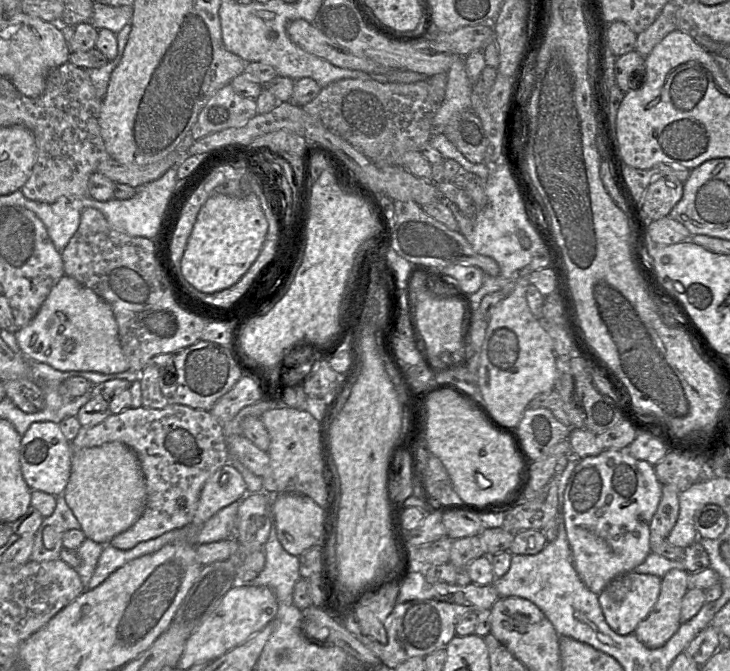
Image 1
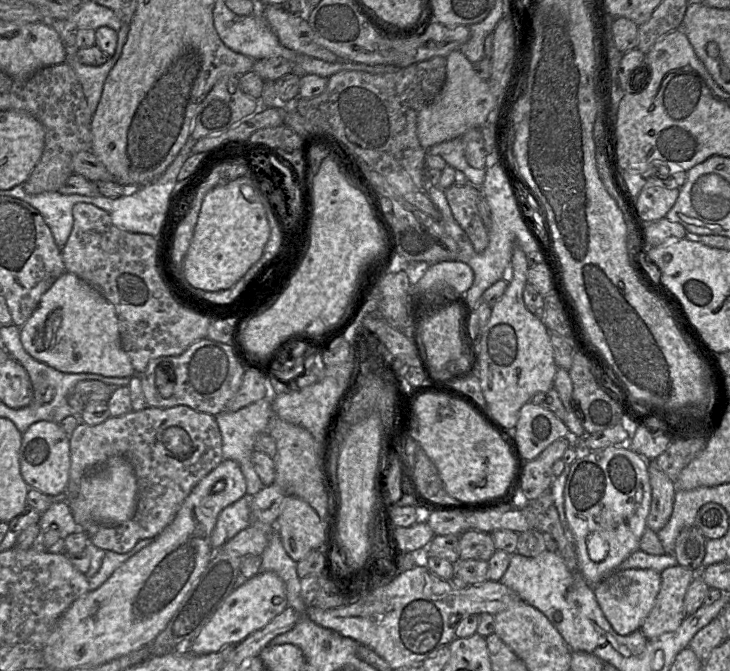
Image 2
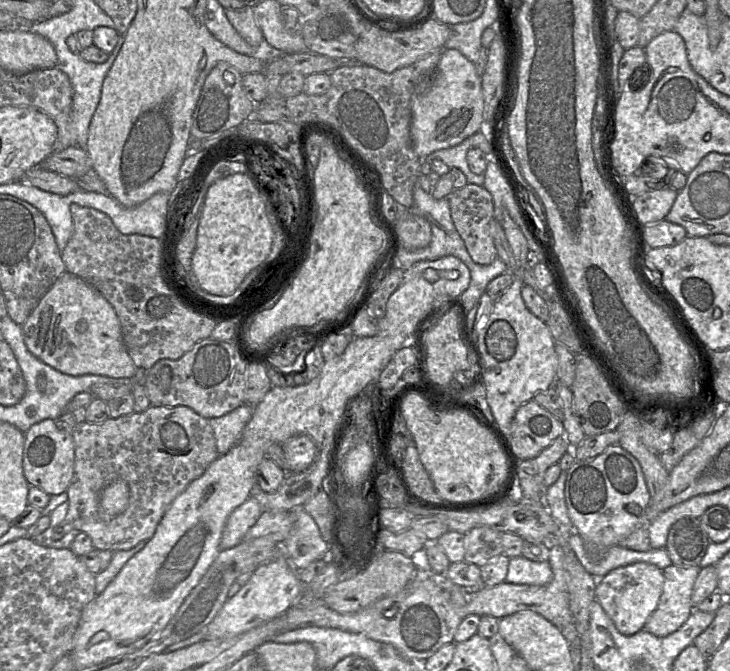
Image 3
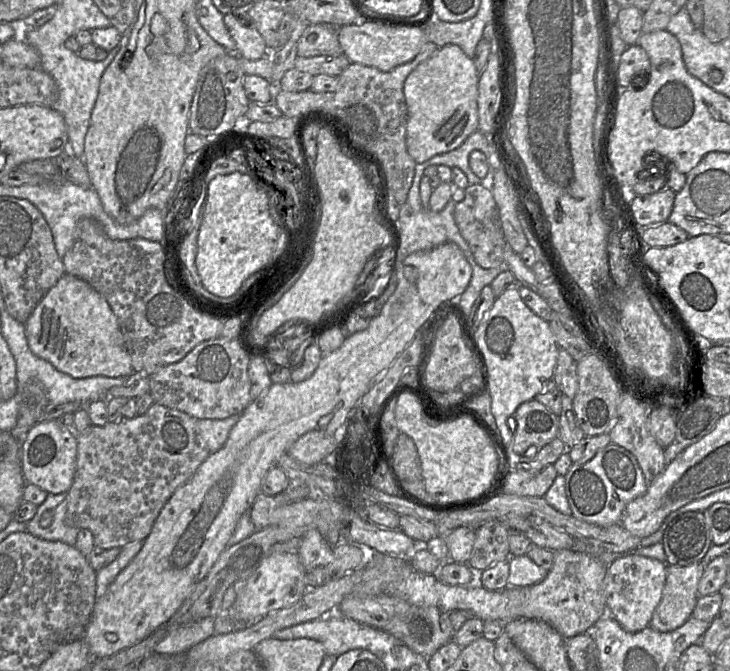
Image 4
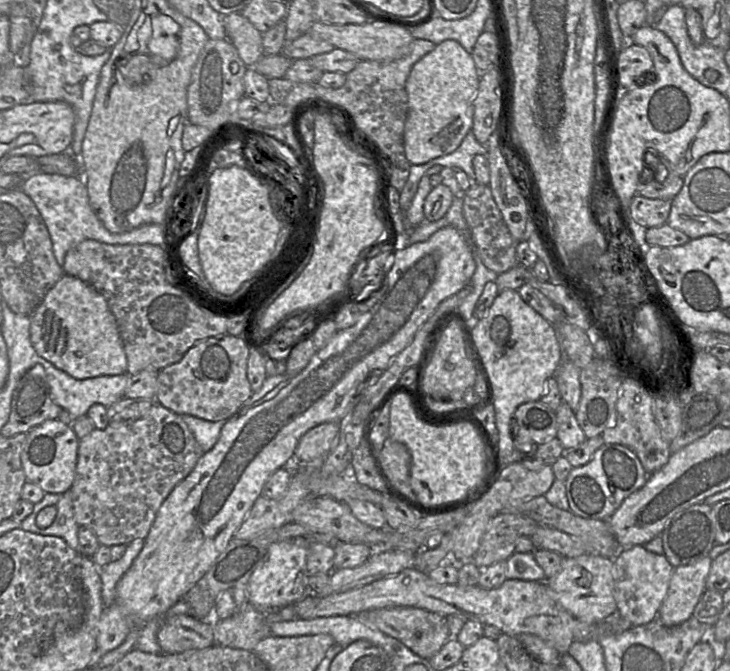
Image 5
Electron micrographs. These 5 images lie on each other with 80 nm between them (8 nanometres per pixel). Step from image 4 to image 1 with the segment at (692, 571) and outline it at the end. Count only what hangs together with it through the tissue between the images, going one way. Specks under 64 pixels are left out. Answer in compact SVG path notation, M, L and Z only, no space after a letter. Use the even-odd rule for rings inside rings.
M671 569L661 578L660 594L650 613L637 625L634 635L647 648L663 646L680 627L682 600L689 573Z

